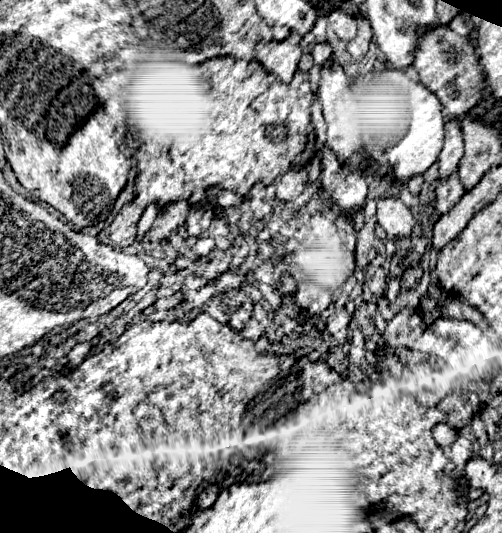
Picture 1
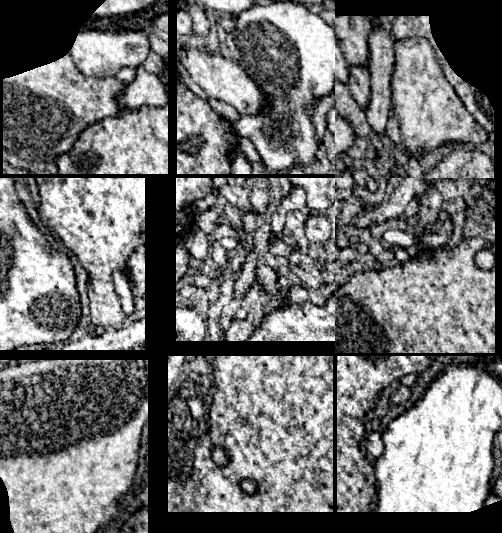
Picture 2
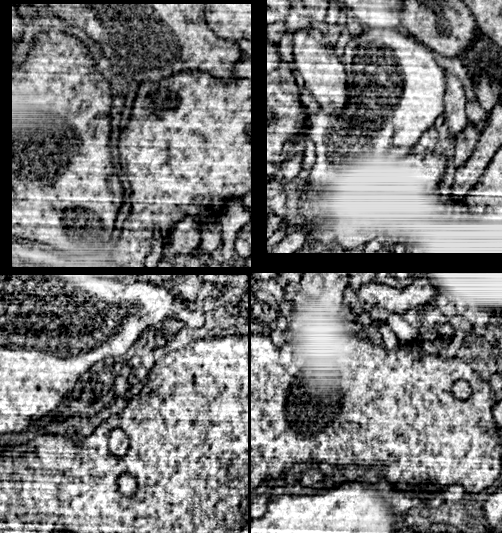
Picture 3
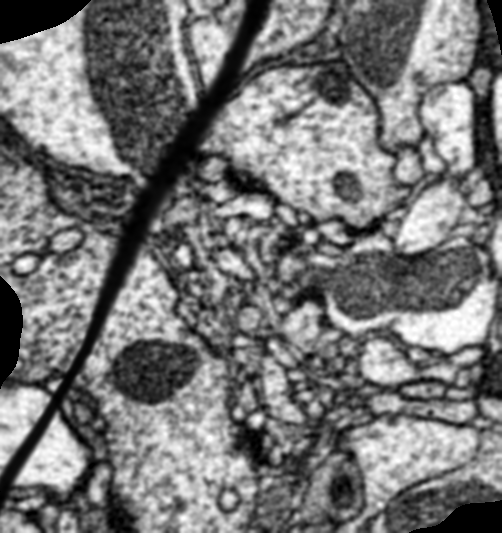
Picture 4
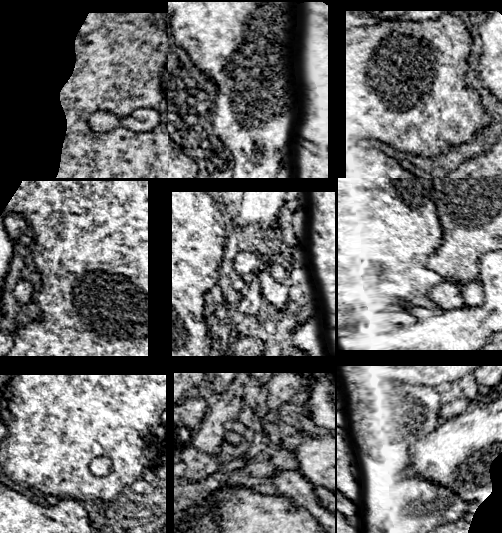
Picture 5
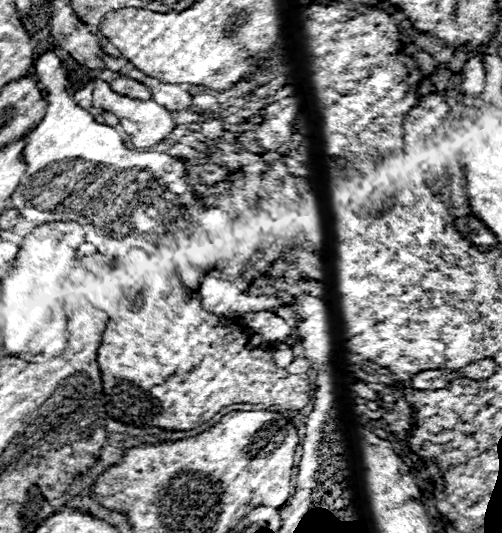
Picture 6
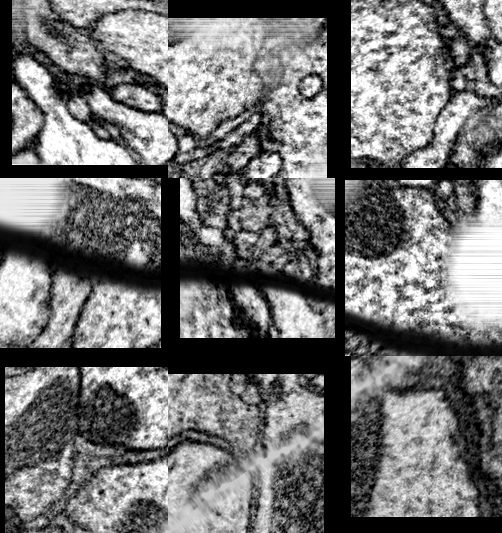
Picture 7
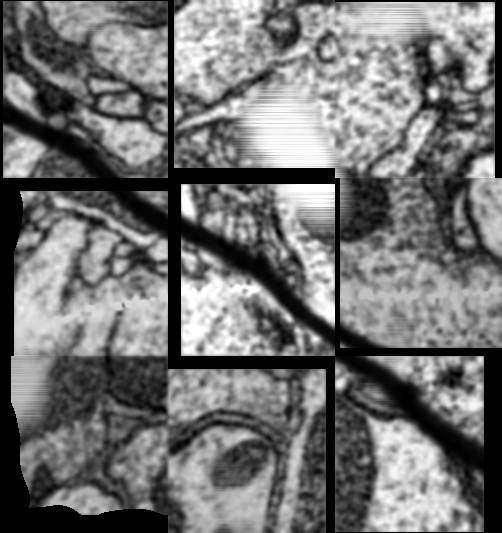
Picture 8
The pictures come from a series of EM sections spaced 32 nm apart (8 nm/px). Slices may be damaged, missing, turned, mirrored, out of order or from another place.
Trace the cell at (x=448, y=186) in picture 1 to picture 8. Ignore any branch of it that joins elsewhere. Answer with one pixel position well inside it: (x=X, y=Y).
(x=120, y=105)

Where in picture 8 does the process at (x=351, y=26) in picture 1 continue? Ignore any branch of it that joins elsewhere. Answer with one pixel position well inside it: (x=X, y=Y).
(x=25, y=241)

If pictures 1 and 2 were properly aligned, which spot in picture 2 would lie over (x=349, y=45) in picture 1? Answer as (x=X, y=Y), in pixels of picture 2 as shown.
(x=193, y=32)

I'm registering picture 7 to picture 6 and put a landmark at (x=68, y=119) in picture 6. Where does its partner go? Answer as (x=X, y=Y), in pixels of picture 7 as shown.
(x=68, y=131)

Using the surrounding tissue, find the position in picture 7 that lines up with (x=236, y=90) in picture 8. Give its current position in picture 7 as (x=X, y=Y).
(x=231, y=125)

